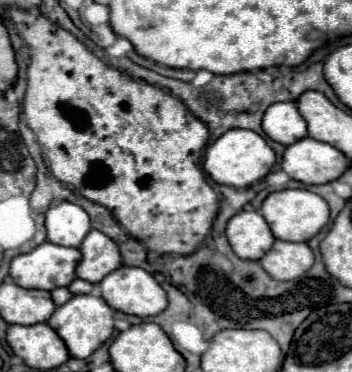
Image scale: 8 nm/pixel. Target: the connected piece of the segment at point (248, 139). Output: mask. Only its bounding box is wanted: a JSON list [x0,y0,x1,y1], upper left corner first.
[204,128,276,188]

